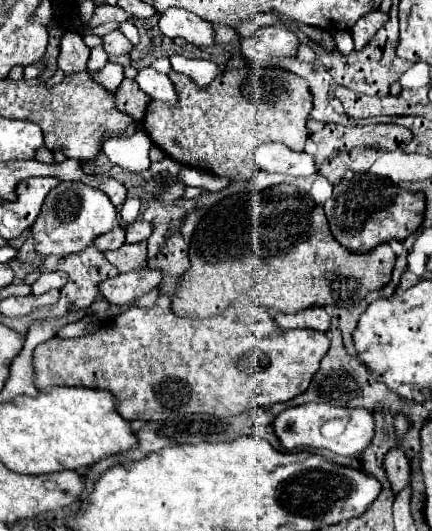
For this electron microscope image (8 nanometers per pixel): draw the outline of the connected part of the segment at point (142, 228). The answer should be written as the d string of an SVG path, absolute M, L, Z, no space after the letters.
M137 219L127 227L127 243L145 241L151 235L151 225L145 219Z

